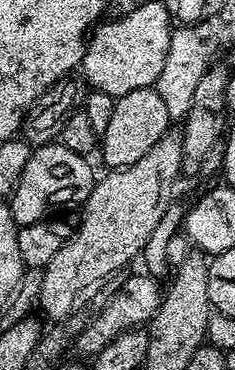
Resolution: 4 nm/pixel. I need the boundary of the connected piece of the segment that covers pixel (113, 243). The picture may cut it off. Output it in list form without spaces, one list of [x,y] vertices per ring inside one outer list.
[[[171,130],[136,162],[127,168],[107,171],[106,177],[99,179],[91,190],[82,212],[82,225],[78,228],[78,233],[74,237],[67,239],[56,250],[56,258],[48,262],[46,267],[41,269],[44,274],[44,282],[40,286],[38,304],[41,315],[50,322],[66,322],[69,316],[78,308],[78,303],[89,294],[90,288],[97,286],[101,280],[106,280],[109,276],[114,276],[129,260],[134,260],[145,249],[146,243],[152,238],[160,218],[168,215],[168,209],[162,205],[162,199],[170,192],[170,187],[177,182],[178,176],[183,175],[182,171],[182,137],[183,133],[178,130]]]

